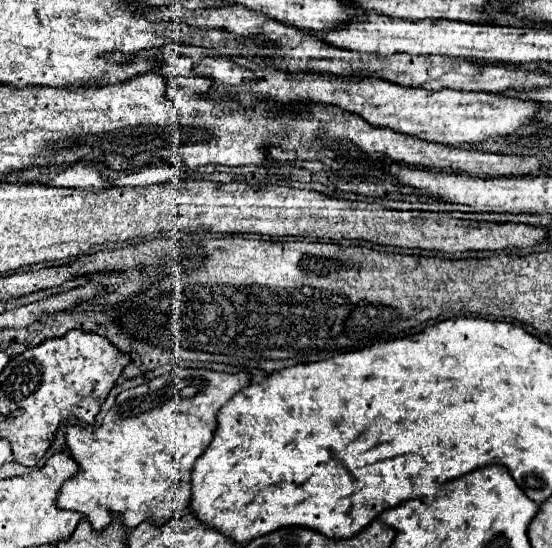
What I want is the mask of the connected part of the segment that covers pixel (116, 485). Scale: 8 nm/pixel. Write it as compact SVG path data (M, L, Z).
M175 368L141 386L123 390L99 428L95 428L93 432L81 426L67 428L67 448L81 470L61 486L57 506L85 514L95 530L105 528L119 514L127 528L135 528L137 524L147 520L155 508L167 512L165 520L179 518L191 500L193 464L213 438L217 426L215 412L247 384L247 372L227 374L205 368Z

